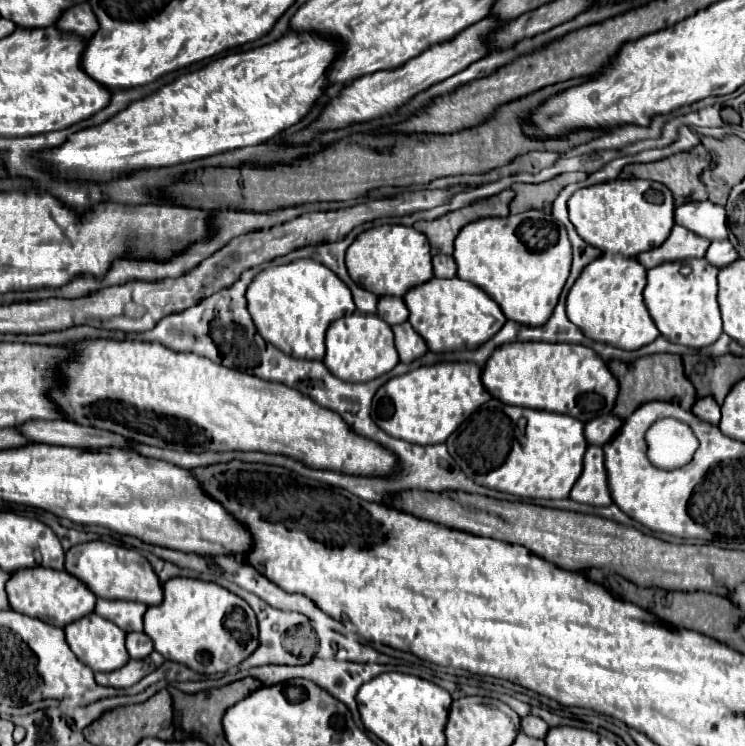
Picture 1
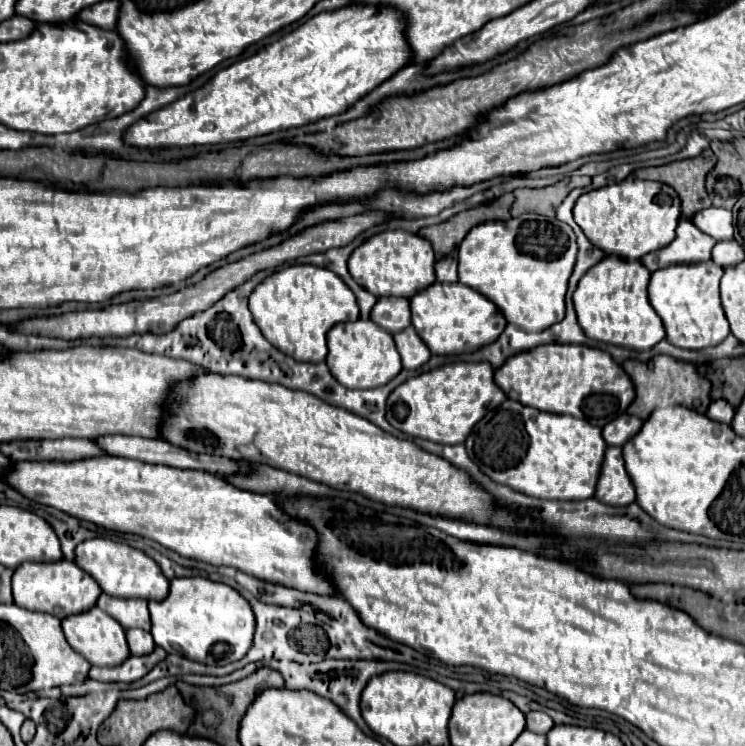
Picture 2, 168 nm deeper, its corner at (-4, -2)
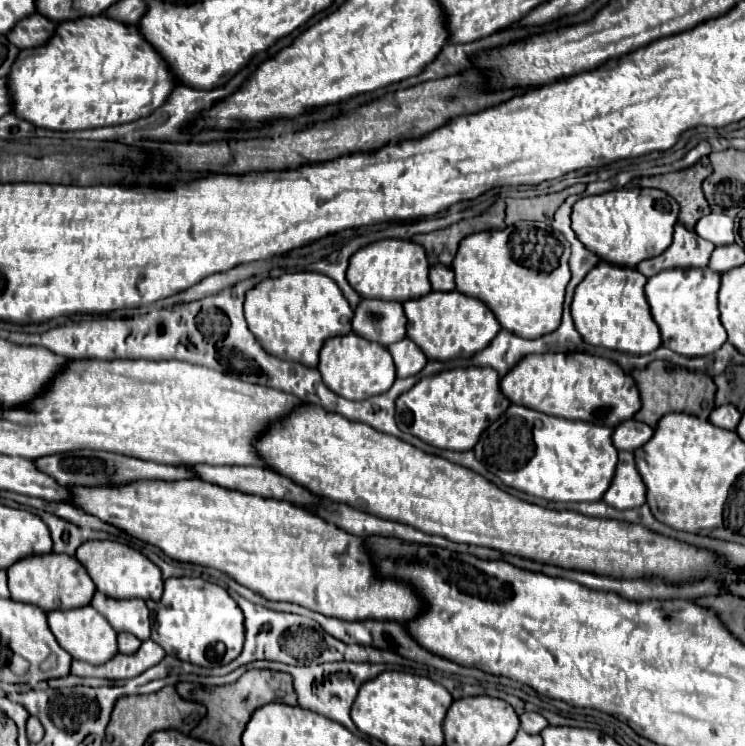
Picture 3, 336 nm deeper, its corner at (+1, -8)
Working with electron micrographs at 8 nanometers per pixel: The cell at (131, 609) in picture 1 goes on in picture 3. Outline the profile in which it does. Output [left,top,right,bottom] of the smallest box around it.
[91,591,151,641]

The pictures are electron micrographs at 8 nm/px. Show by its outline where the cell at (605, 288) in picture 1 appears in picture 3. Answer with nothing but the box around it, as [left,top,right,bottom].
[571,263,661,355]

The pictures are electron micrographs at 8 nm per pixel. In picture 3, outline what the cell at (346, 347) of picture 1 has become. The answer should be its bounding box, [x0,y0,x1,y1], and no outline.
[317,333,395,401]

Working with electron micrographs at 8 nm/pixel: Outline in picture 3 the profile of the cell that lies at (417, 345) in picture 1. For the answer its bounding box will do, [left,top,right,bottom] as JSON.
[387,337,427,379]

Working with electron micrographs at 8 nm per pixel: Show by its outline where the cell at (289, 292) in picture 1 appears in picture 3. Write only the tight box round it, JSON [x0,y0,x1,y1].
[245,271,353,367]

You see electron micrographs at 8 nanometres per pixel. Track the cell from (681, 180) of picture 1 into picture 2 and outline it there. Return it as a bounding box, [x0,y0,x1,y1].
[634,151,716,219]

